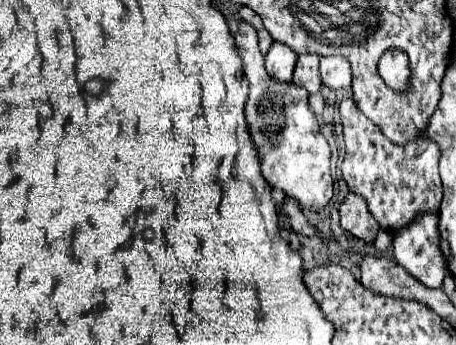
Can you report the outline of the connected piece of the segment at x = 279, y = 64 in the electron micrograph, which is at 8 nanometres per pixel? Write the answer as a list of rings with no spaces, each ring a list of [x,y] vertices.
[[[274,42],[266,54],[266,70],[272,78],[280,82],[292,82],[292,72],[296,64],[296,54],[286,48],[286,44]]]

